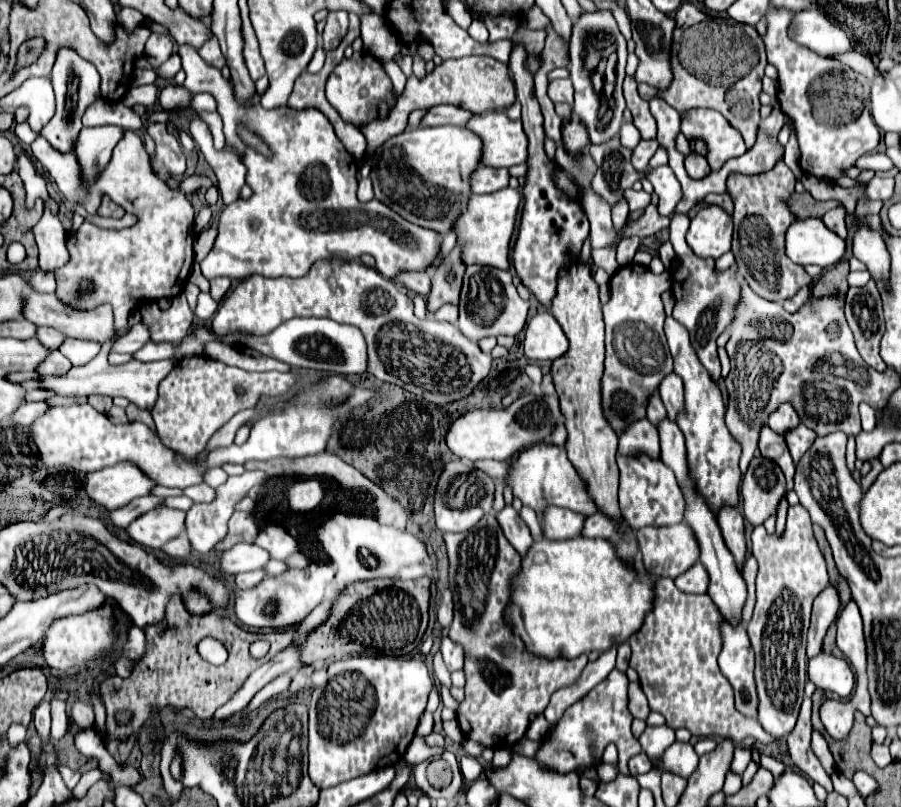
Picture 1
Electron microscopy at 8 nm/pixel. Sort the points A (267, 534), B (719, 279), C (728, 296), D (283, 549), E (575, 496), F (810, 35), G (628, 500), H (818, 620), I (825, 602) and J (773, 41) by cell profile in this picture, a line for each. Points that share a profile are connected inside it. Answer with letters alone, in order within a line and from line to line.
A D
B C
E
F
G
H I
J

